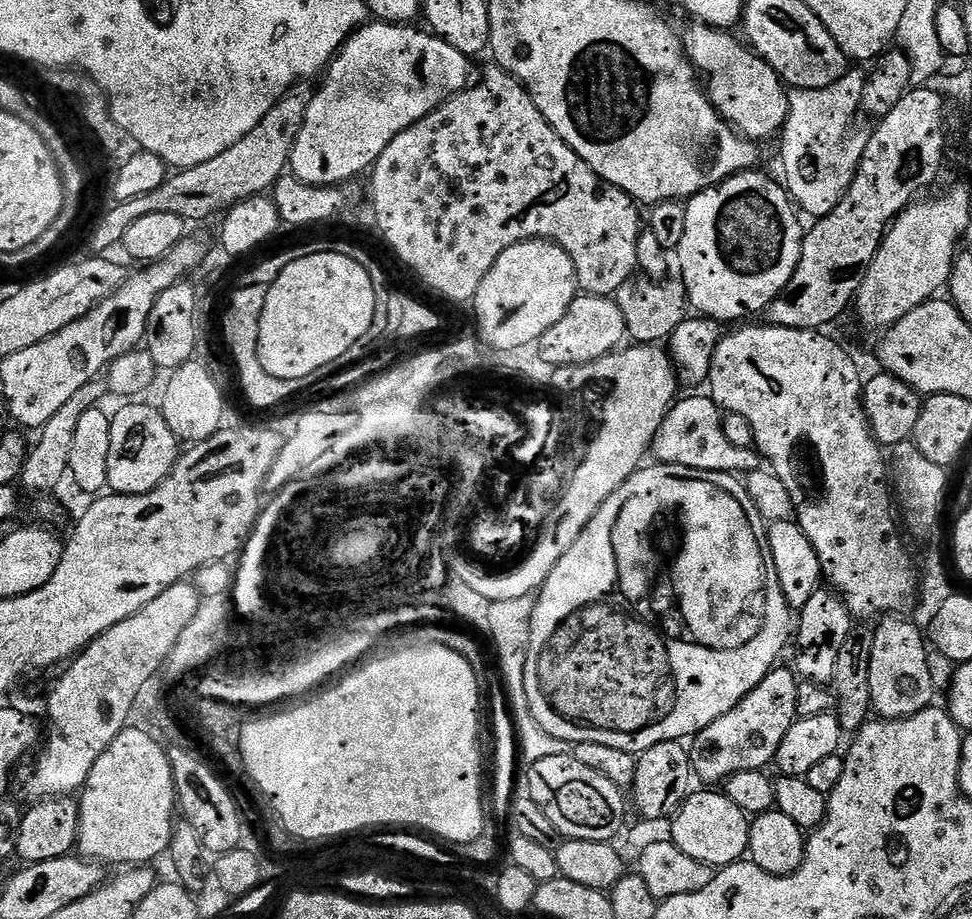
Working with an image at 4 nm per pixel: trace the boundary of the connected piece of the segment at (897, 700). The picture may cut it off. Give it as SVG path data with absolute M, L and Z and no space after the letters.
M888 614L881 617L877 628L873 629L871 652L870 652L870 696L871 709L881 719L900 719L902 717L912 717L920 713L923 709L933 705L936 689L930 679L930 670L928 664L929 649L926 643L925 635L919 628L904 620L898 614Z

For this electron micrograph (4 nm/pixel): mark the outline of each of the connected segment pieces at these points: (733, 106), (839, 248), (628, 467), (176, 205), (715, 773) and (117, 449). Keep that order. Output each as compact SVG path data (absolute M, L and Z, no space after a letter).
M699 22L693 23L691 26L693 28L688 33L683 33L682 36L684 50L688 59L691 60L693 68L706 81L708 100L716 107L716 113L727 124L731 124L741 137L753 142L768 140L775 132L777 135L788 121L788 92L780 75L765 60L761 60L751 47L745 46L743 43L740 45L732 37L731 31L710 28L707 24Z
M916 86L905 92L898 106L894 106L890 114L879 117L877 124L880 125L870 132L854 178L838 206L834 206L829 216L819 217L813 223L816 225L805 231L798 266L782 294L778 294L766 309L767 323L794 330L820 330L825 327L823 324L834 323L847 308L849 311L888 225L923 193L920 192L923 188L930 187L939 178L940 167L944 164L944 100L932 86Z
M654 344L628 347L621 347L588 367L588 376L604 376L606 382L614 386L612 400L608 400L604 408L604 428L600 428L600 436L596 436L596 444L592 444L592 452L588 452L584 468L576 472L572 488L568 488L564 496L564 503L556 508L555 519L548 527L547 536L540 540L539 547L534 550L533 559L528 559L528 564L524 564L520 572L500 576L500 580L478 581L474 587L484 600L510 602L514 598L539 593L554 566L558 566L562 554L578 542L590 518L594 518L596 511L608 502L610 494L614 494L614 490L618 490L618 486L622 486L622 482L629 480L645 463L644 455L645 458L649 455L652 439L658 434L660 423L677 399L678 377L671 355L665 349L663 352L663 347Z
M301 82L287 92L230 150L222 150L218 158L210 158L210 162L201 162L198 166L190 166L173 171L156 190L139 194L129 201L113 203L113 208L101 218L92 232L92 249L96 254L104 254L123 241L126 229L133 222L142 218L142 214L178 214L186 222L204 220L207 216L219 217L227 213L229 208L248 200L251 196L263 196L278 182L278 178L289 171L294 142L302 130L304 115L310 99L309 85Z
M791 667L788 668L773 668L754 690L750 690L750 694L746 694L746 698L738 702L738 706L710 722L706 730L691 737L692 771L708 783L705 785L719 785L742 770L767 769L775 761L778 746L782 746L782 738L786 738L786 730L790 730L790 726L798 719L798 676Z
M128 402L125 408L111 413L112 425L110 426L110 458L108 459L108 488L117 496L141 496L154 490L172 473L172 467L182 455L181 441L166 426L166 418L160 413L159 407L148 404Z

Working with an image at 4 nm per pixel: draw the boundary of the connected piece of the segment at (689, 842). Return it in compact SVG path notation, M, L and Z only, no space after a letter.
M693 791L680 805L671 821L670 839L680 847L682 854L690 854L690 858L719 870L737 863L747 853L750 817L748 813L738 810L738 806L734 806L723 791L704 791L708 792Z

